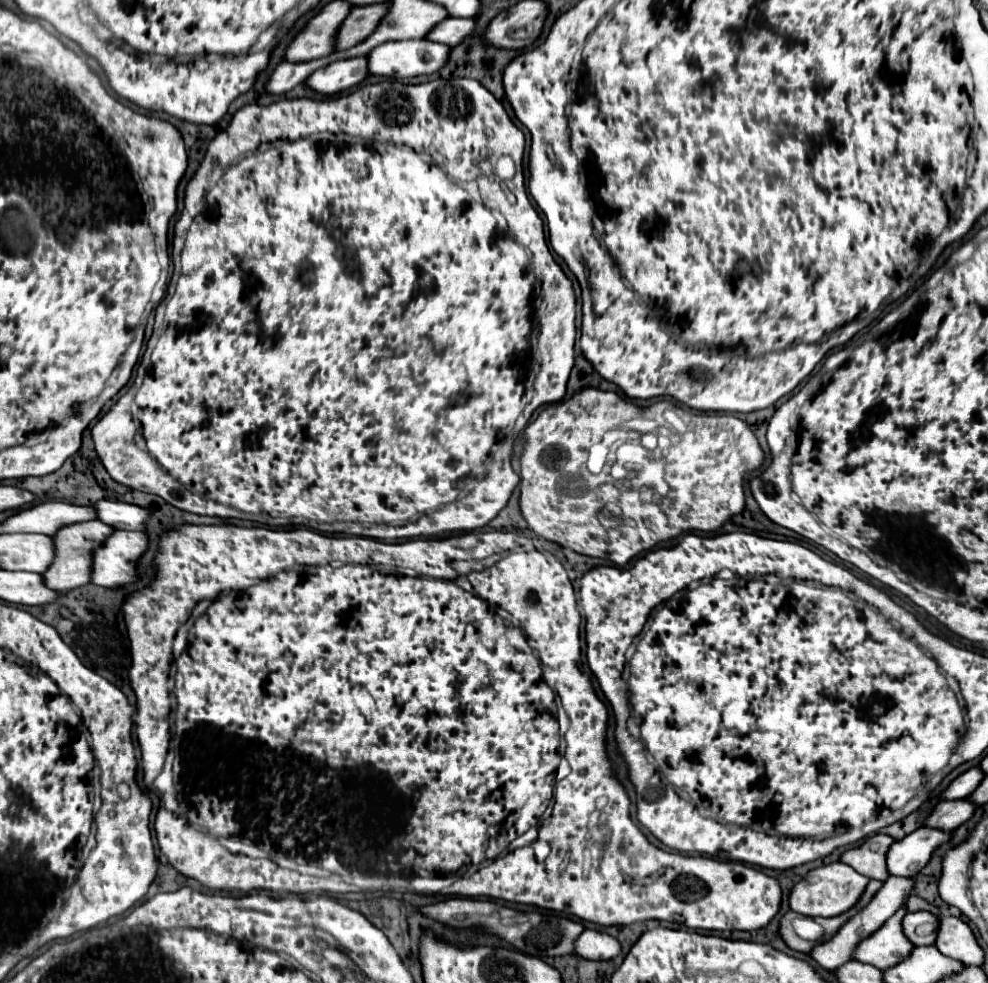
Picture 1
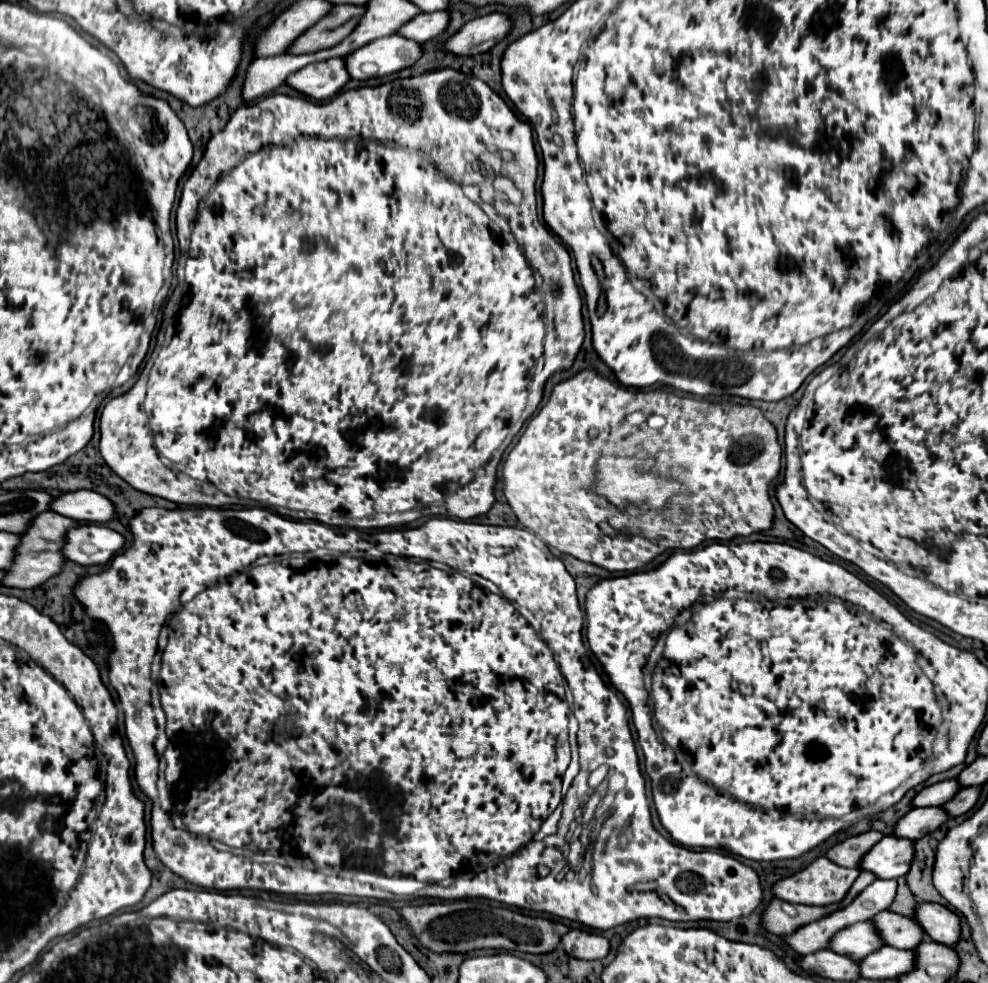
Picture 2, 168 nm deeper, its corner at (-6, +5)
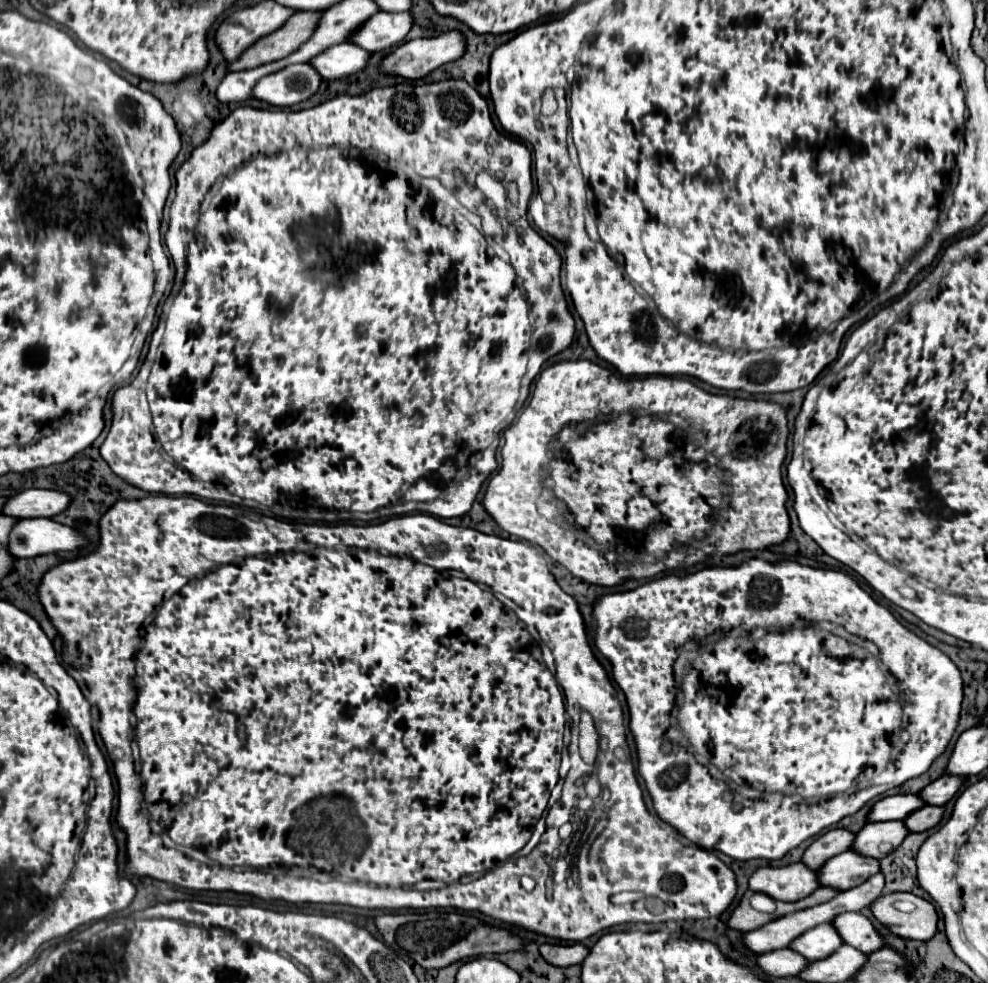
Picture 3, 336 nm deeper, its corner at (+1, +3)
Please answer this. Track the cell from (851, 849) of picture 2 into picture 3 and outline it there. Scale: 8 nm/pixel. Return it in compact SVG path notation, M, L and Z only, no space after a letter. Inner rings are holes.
M829 830L805 850L801 862L811 870L819 870L831 856L845 852L849 842L853 842L853 834L849 830Z

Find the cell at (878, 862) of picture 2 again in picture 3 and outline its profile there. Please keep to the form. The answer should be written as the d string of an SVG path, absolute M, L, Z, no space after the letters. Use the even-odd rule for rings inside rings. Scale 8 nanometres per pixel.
M853 850L841 852L825 862L821 870L817 870L819 886L829 886L839 892L849 890L851 886L859 886L869 878L869 874L879 872L879 862L873 858L861 858L859 854L853 854Z

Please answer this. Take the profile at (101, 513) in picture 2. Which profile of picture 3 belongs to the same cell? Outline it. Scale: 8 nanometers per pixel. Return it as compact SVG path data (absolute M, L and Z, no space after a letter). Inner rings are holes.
M27 488L7 498L1 514L13 518L53 518L69 506L69 494L57 494L55 490Z

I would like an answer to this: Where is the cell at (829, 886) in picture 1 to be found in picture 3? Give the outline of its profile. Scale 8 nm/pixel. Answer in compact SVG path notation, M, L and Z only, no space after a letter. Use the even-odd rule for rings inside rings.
M789 864L783 868L757 868L749 878L749 890L763 892L773 900L795 902L817 890L817 872L805 864Z

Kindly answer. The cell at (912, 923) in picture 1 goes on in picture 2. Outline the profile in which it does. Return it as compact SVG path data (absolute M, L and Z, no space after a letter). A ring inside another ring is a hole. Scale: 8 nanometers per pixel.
M890 910L880 912L880 916L874 918L874 924L878 926L878 932L884 936L884 942L894 948L904 948L904 950L910 948L912 950L926 936L924 928L920 926L920 922L916 918L894 914Z

